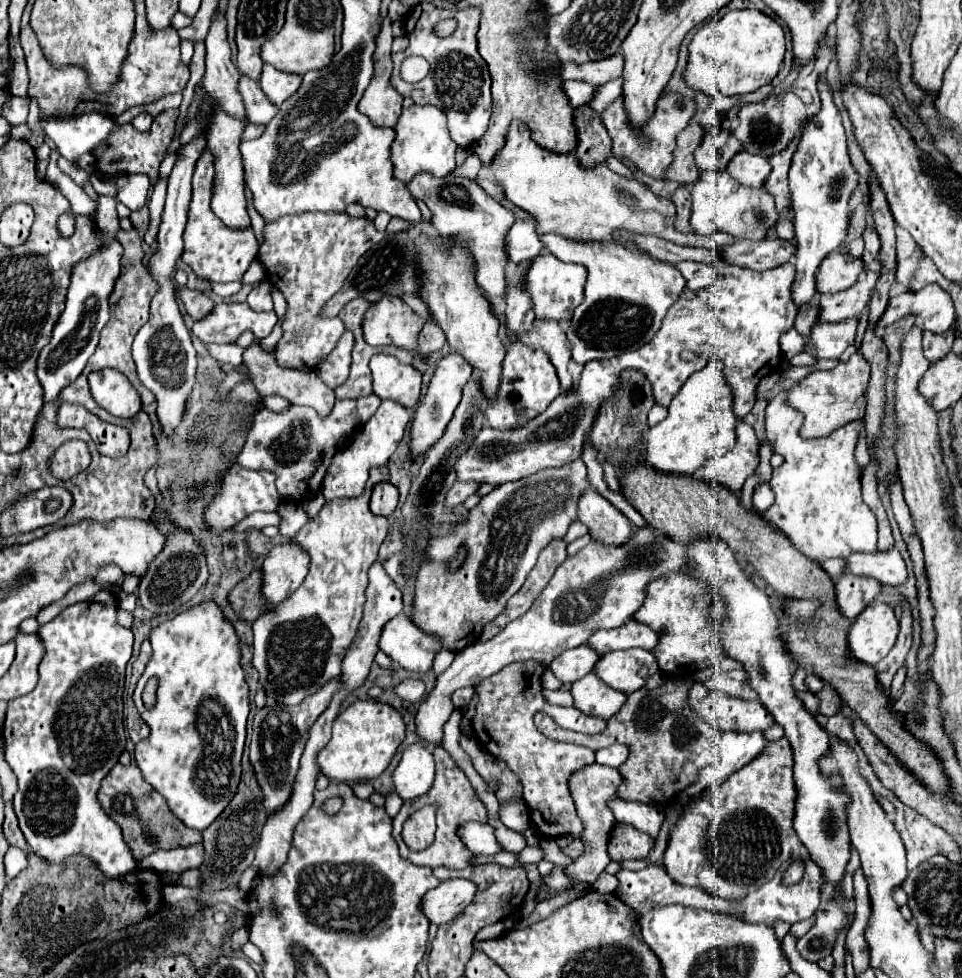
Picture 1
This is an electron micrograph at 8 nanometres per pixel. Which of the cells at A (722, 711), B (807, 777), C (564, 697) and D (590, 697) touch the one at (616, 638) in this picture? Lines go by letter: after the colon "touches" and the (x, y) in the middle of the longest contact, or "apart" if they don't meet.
A: apart
B: touches (608, 628)
C: apart
D: apart

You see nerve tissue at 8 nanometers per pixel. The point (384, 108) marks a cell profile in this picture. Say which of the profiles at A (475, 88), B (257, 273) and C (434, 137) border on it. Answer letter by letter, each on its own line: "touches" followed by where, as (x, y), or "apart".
A: touches (390, 77)
B: apart
C: touches (397, 118)

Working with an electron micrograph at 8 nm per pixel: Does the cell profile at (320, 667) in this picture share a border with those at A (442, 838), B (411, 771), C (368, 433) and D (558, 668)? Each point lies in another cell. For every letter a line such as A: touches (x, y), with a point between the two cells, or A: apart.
A: apart
B: apart
C: touches (364, 487)
D: apart

